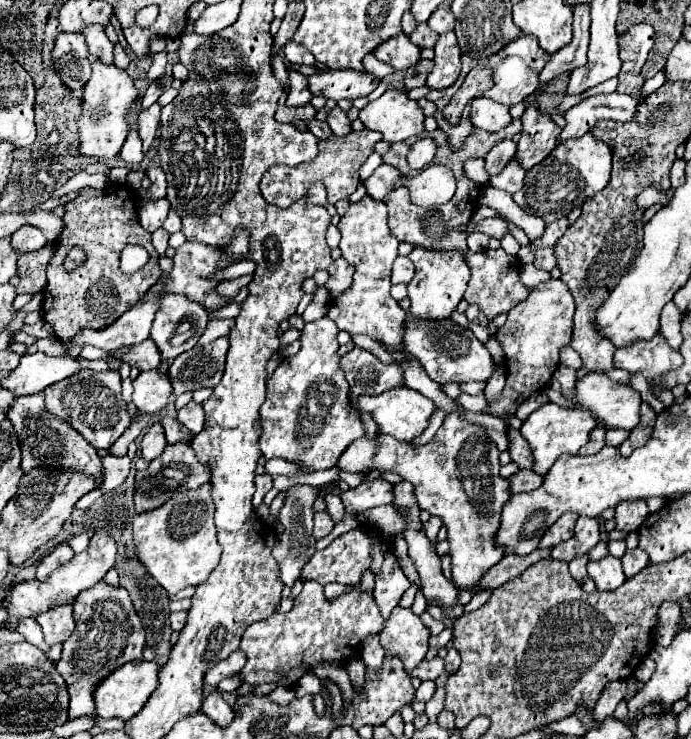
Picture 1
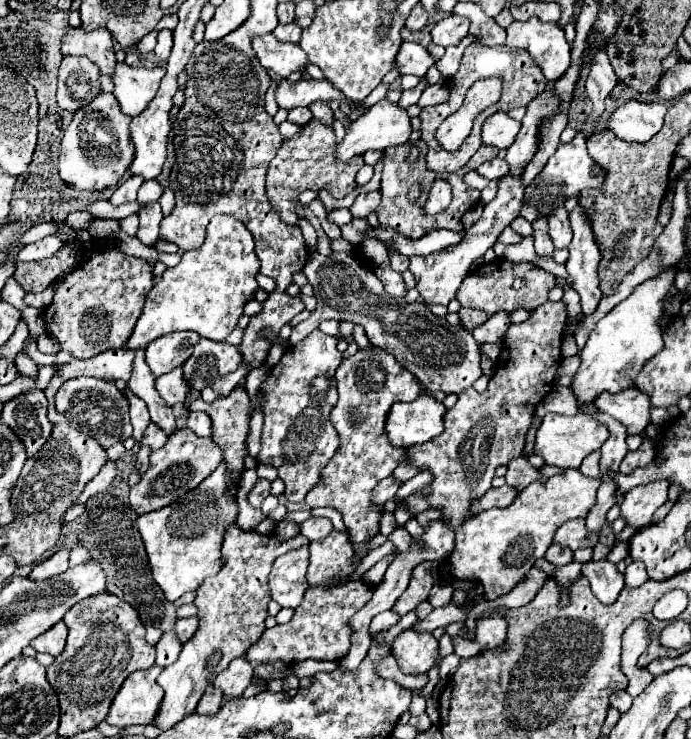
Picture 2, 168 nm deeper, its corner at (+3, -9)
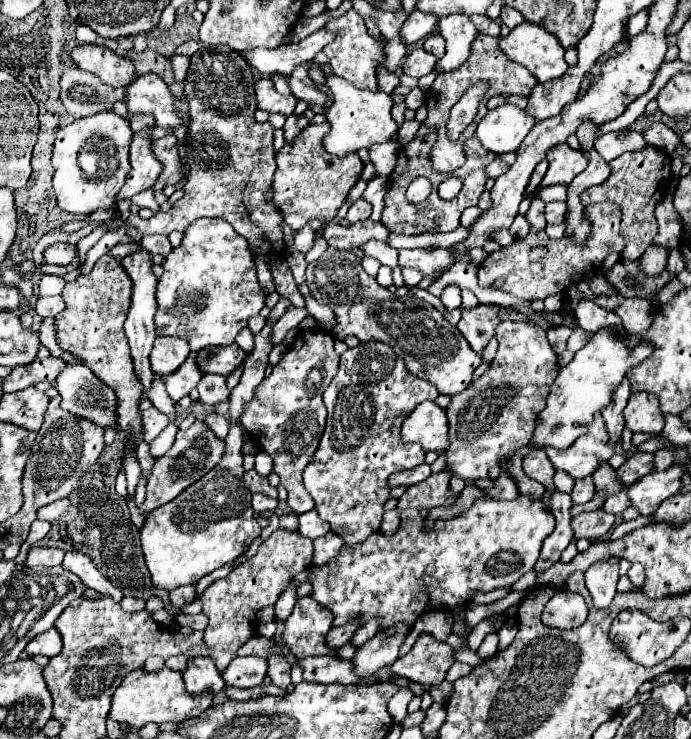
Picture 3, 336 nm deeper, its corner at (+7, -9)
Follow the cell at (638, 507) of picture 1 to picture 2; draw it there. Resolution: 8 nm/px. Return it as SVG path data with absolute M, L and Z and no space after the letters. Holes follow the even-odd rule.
M654 481L650 485L638 485L630 493L626 493L620 501L622 517L626 519L626 525L634 529L642 529L652 523L654 511L666 503L668 495L668 483L666 481Z

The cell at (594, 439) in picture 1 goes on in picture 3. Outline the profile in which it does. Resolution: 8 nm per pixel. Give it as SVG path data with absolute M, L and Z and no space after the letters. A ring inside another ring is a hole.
M584 477L584 479L578 479L572 493L570 493L574 505L578 503L588 503L592 497L594 497L594 479L592 477Z

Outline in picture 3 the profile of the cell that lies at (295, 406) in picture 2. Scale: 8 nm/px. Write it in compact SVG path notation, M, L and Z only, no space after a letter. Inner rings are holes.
M326 329L300 331L282 361L254 389L252 401L244 405L240 415L248 435L274 459L274 471L280 477L280 485L288 491L288 505L298 515L314 509L314 501L302 485L302 471L312 461L324 431L326 407L322 403L322 393L336 375L338 361L334 337Z

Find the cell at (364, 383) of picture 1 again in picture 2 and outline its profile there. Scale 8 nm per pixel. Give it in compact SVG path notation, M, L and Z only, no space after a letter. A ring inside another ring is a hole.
M358 349L356 355L342 361L336 371L336 387L338 387L338 403L332 409L332 423L340 435L340 449L322 471L320 483L306 495L308 507L334 507L342 513L342 519L354 539L354 543L364 541L368 535L378 533L378 519L382 509L370 503L370 491L380 479L392 475L398 463L404 459L404 449L396 449L390 445L384 435L386 413L396 401L414 401L420 395L418 379L402 369L398 361L378 349Z

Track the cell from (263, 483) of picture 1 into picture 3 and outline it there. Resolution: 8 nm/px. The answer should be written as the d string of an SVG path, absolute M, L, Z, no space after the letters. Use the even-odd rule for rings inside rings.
M250 469L250 471L244 473L244 483L246 483L246 487L248 487L252 493L260 491L260 493L264 493L264 495L268 495L268 497L274 497L274 499L278 497L278 491L276 491L274 487L270 487L268 479L266 479L266 477L260 477L254 469Z

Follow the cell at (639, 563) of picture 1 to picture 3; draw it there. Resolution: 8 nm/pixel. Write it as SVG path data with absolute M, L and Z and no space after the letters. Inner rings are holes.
M634 563L634 565L630 567L630 571L628 571L628 577L630 577L630 581L632 581L636 587L642 587L642 585L644 585L644 581L646 581L646 575L644 575L644 565Z

